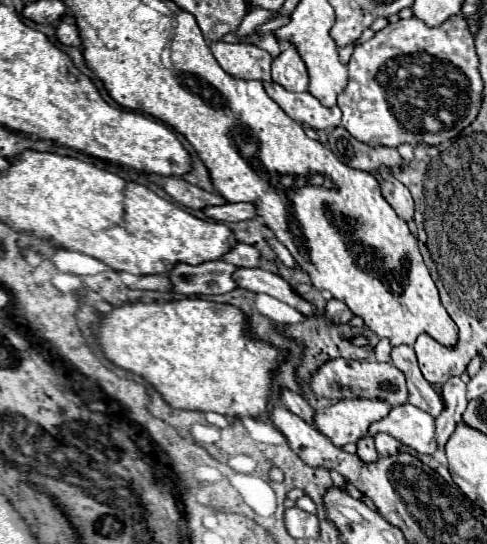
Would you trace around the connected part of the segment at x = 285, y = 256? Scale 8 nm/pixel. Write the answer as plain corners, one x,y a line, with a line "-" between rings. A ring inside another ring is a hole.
267,237
267,241
271,243
271,247
273,247
277,257
285,266
289,268
294,268
296,266
296,262
291,253
289,253
289,250
286,247
283,247
283,245
279,245
279,241
277,241
275,237

